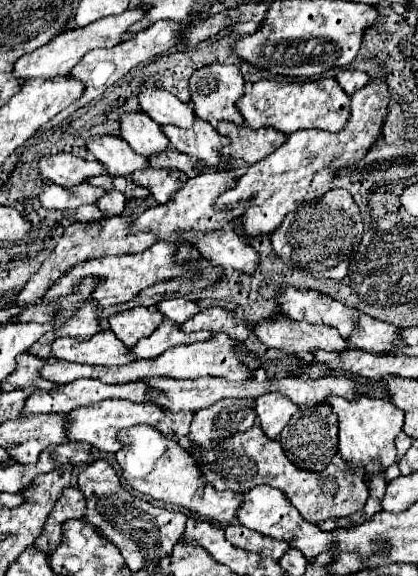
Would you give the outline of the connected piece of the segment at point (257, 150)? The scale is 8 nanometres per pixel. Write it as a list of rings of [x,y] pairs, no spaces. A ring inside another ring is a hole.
[[[218,122],[216,130],[230,138],[230,144],[222,148],[222,154],[226,158],[240,158],[248,164],[254,164],[262,160],[264,156],[272,154],[276,148],[280,148],[286,140],[286,136],[274,128],[260,128],[260,130],[248,130],[244,126],[236,126],[232,122]]]

